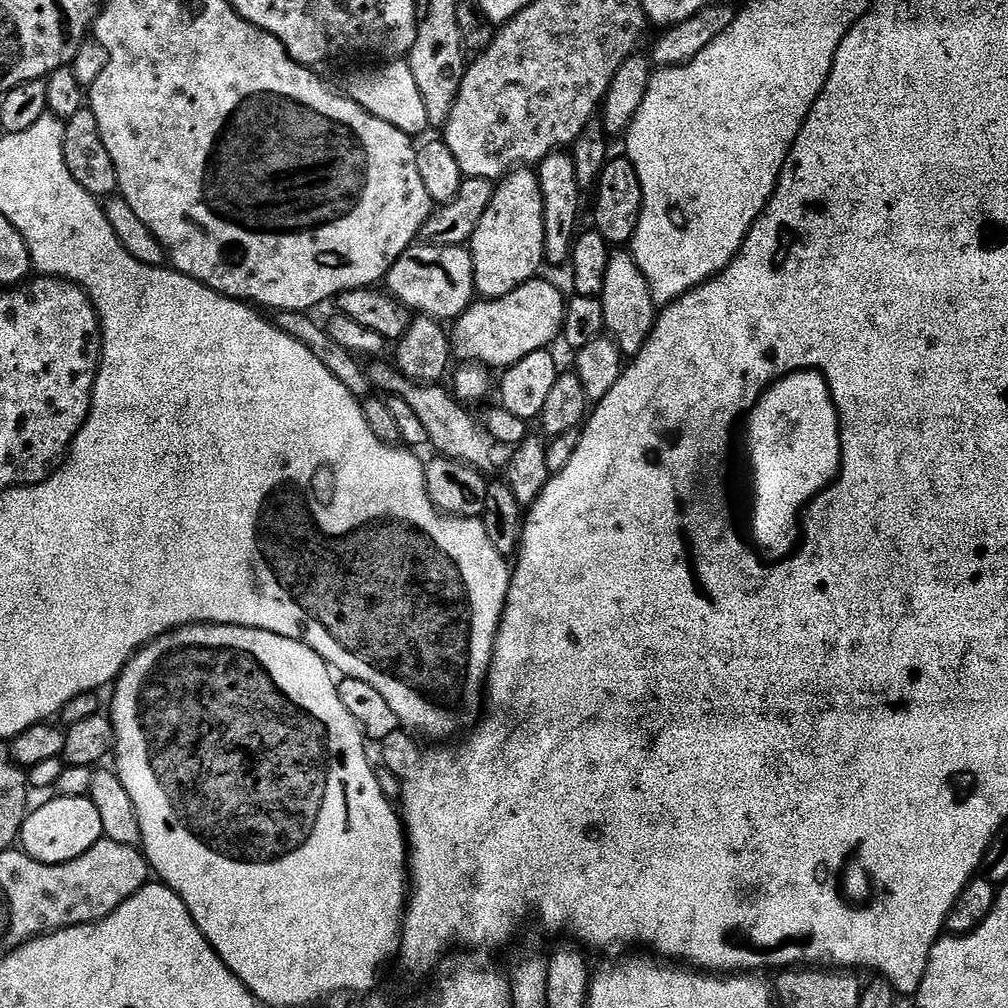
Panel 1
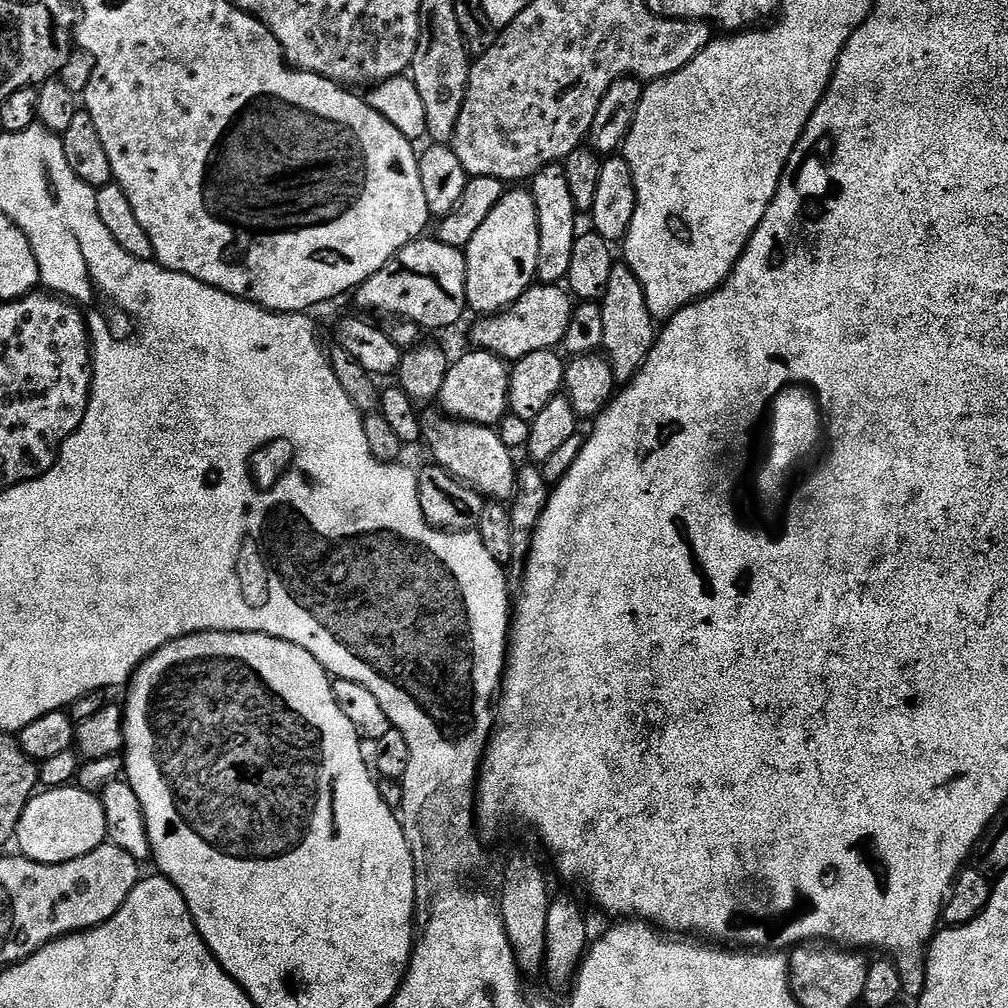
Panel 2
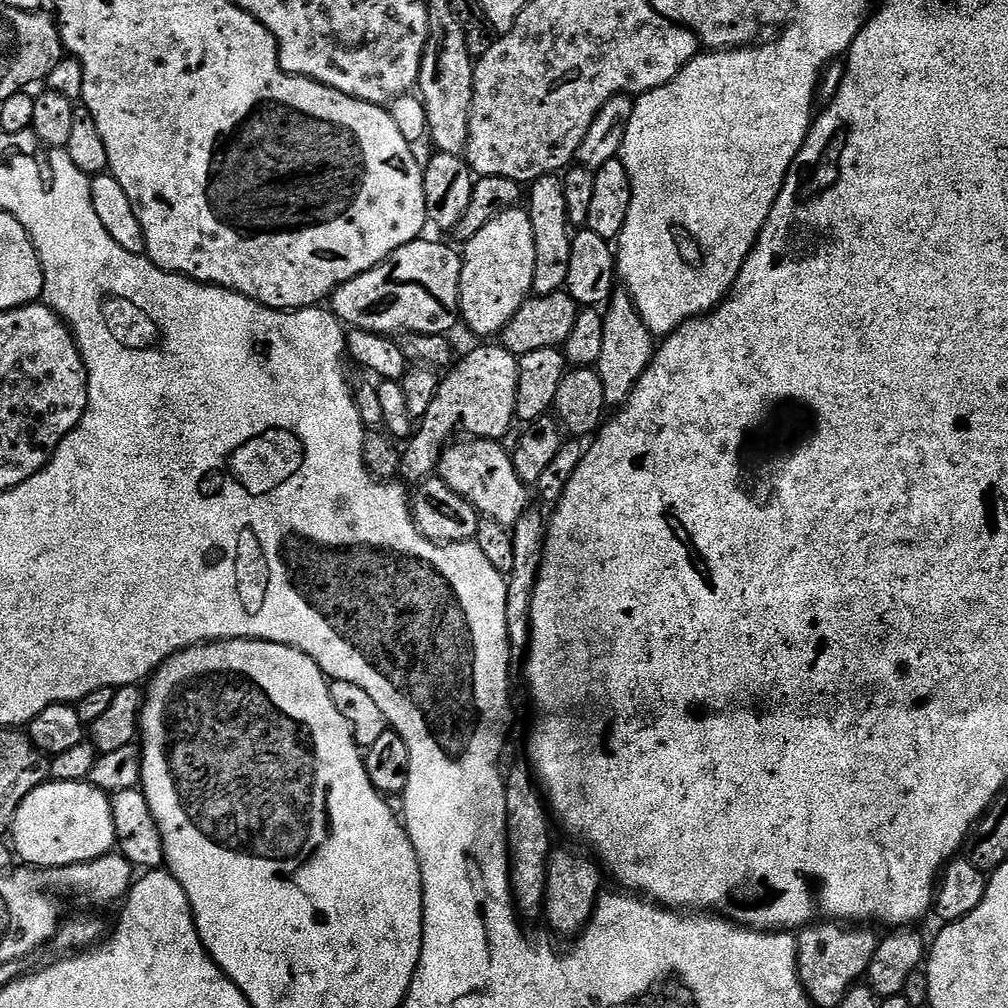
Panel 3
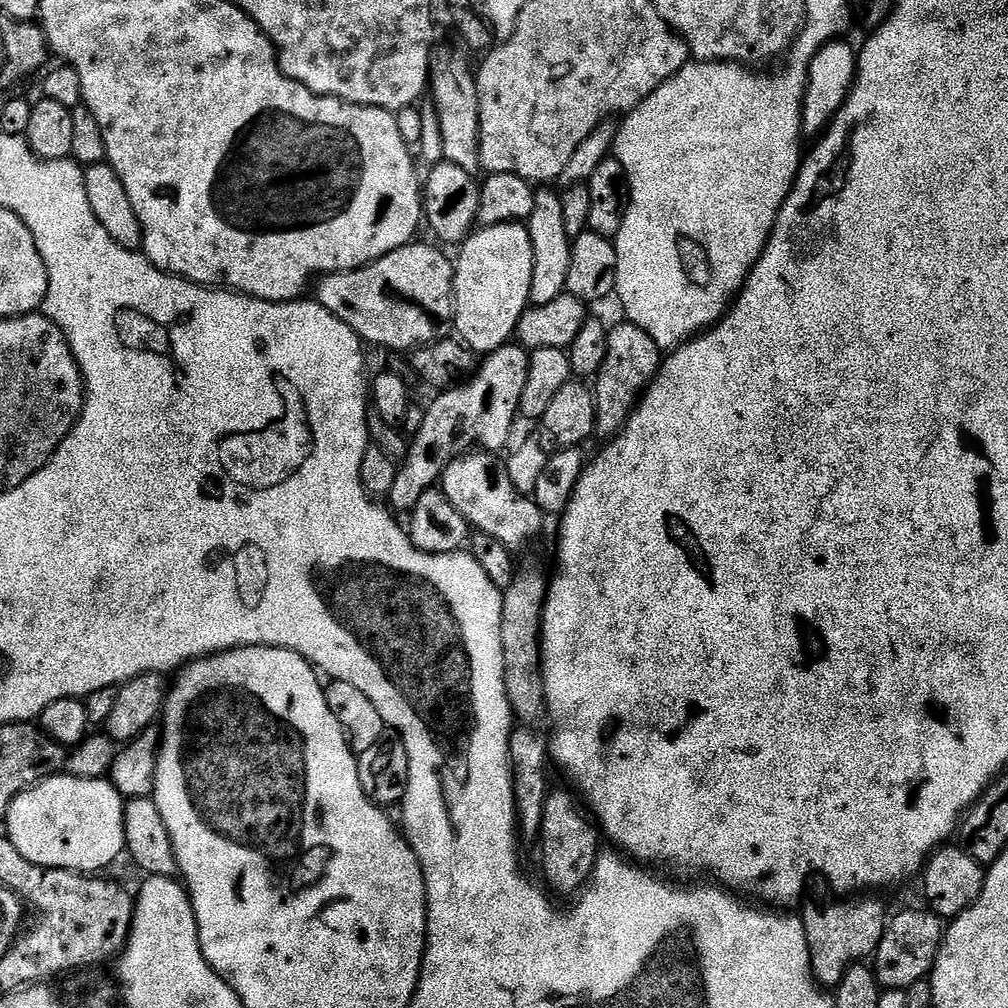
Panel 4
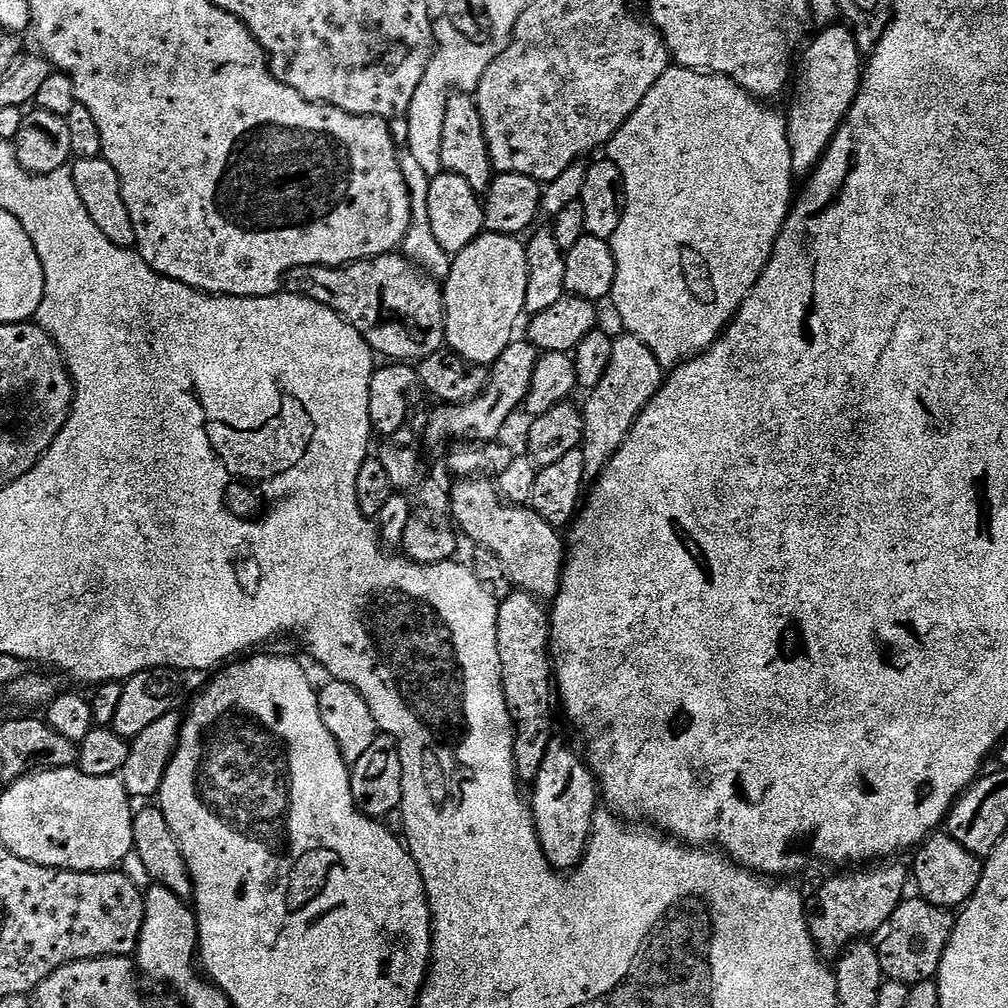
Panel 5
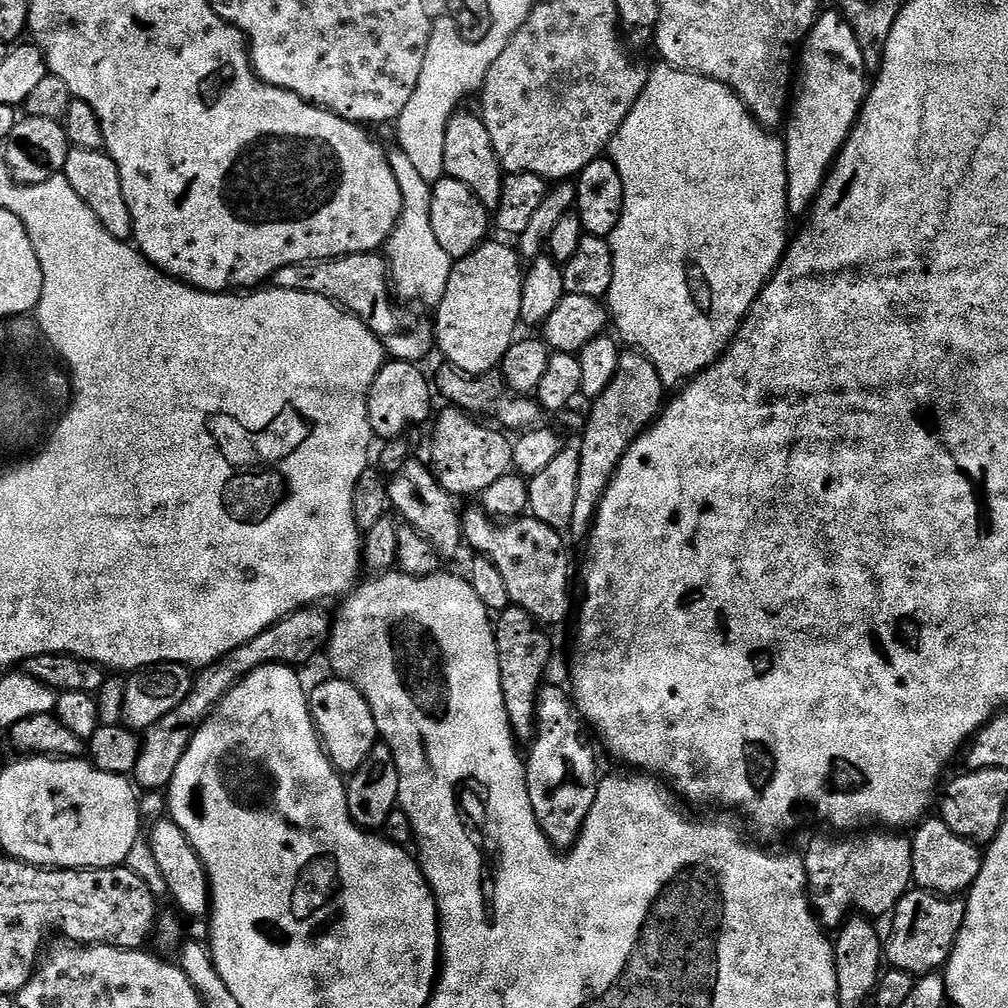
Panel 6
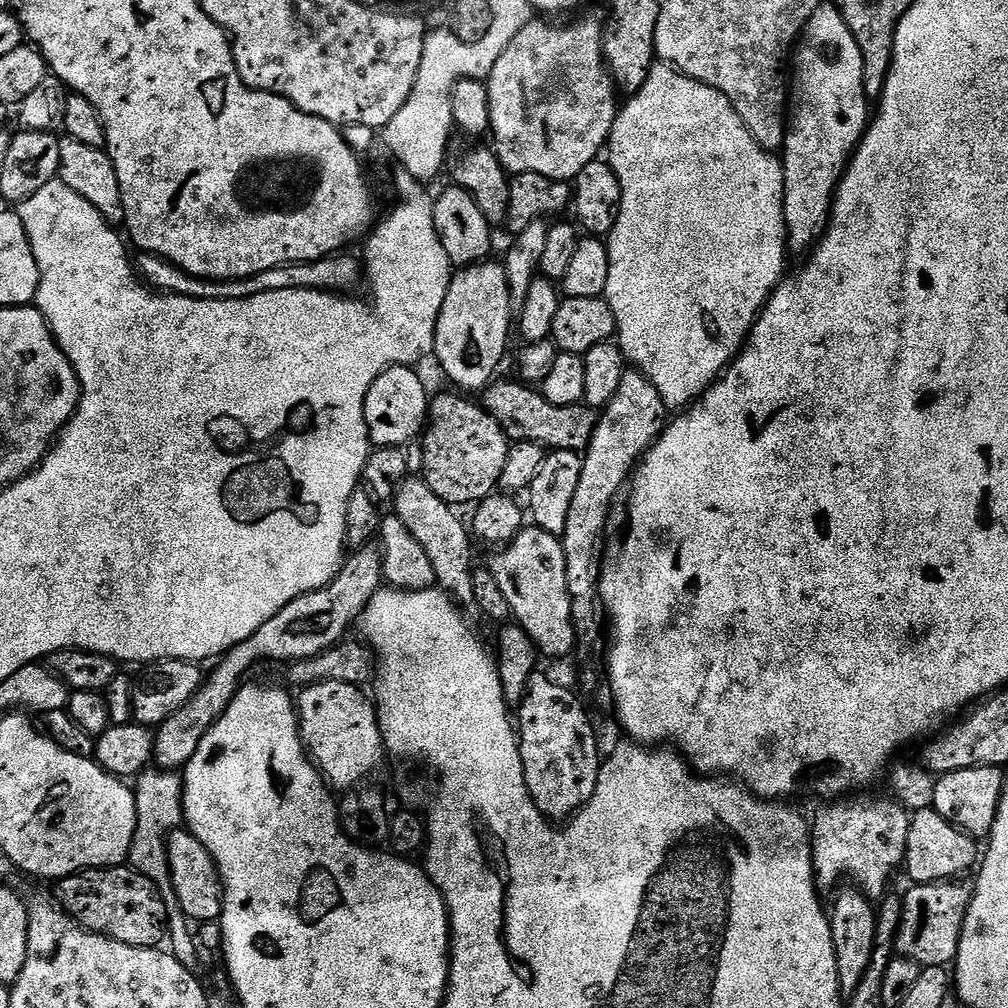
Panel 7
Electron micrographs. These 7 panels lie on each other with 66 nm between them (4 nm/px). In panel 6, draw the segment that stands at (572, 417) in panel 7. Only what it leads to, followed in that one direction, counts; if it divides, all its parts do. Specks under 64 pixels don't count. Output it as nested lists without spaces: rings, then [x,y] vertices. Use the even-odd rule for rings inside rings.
[[[444,366],[436,380],[434,376],[434,388],[439,395],[441,392],[448,399],[446,401],[451,407],[460,408],[469,414],[481,412],[484,416],[493,416],[501,429],[512,434],[523,434],[545,423],[546,413],[539,402],[531,395],[517,395],[511,391],[503,375],[496,370],[484,372],[481,376],[468,376],[454,367]]]

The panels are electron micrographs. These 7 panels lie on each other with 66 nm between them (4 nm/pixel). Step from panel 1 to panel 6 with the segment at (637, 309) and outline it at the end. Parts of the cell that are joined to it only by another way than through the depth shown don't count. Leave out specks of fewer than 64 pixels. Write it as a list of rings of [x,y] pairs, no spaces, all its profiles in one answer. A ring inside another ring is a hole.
[[[639,350],[621,351],[618,372],[614,382],[602,390],[602,394],[591,401],[592,413],[584,424],[584,437],[578,441],[580,465],[578,466],[578,495],[574,502],[574,518],[571,535],[587,537],[600,499],[606,494],[612,476],[618,470],[626,450],[660,415],[666,403],[666,385],[658,378],[654,362],[643,356]]]

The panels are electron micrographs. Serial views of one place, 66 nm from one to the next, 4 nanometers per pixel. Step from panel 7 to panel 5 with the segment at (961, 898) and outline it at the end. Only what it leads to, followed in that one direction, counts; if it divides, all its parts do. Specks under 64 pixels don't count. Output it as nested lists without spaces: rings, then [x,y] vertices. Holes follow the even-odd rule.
[[[905,898],[894,910],[888,937],[879,941],[880,965],[885,977],[909,986],[927,984],[940,969],[942,954],[950,942],[954,916],[949,909],[939,908],[919,898]]]

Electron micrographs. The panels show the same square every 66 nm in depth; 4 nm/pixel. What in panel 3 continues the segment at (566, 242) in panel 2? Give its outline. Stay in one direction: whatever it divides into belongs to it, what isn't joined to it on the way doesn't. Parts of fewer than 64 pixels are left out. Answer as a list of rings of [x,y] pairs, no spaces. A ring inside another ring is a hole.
[[[553,174],[532,181],[526,192],[526,211],[530,218],[530,226],[534,226],[536,257],[534,258],[532,291],[537,296],[554,294],[565,287],[566,274],[570,274],[570,246],[574,235],[568,223],[563,179]]]

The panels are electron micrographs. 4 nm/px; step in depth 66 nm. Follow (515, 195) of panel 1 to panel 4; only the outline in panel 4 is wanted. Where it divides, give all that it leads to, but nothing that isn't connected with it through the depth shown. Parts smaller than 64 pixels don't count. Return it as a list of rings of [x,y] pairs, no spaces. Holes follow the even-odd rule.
[[[517,222],[473,231],[457,252],[460,253],[454,256],[456,273],[452,283],[454,332],[465,348],[476,354],[487,354],[515,337],[518,322],[530,307],[534,246],[530,246],[527,227]]]

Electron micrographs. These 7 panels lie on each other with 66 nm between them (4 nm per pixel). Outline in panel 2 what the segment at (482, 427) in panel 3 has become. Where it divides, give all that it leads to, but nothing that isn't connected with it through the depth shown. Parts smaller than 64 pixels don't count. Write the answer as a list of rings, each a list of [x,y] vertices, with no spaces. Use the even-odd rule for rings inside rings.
[[[471,351],[449,363],[438,397],[438,404],[441,404],[439,407],[454,420],[467,420],[470,424],[499,425],[508,412],[509,365],[492,352]]]

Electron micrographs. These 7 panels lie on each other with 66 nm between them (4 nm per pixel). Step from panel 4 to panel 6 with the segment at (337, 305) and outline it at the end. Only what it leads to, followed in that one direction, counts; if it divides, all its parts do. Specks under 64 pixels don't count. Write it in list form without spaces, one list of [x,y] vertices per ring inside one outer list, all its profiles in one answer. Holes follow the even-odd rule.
[[[376,252],[339,256],[333,260],[307,260],[282,266],[282,270],[273,274],[270,284],[271,287],[282,290],[318,294],[339,308],[354,313],[384,343],[385,353],[393,360],[420,362],[423,361],[423,356],[434,352],[433,321],[429,317],[427,320],[426,317],[419,316],[412,309],[415,307],[405,306],[394,299],[390,287],[390,269],[385,257]]]

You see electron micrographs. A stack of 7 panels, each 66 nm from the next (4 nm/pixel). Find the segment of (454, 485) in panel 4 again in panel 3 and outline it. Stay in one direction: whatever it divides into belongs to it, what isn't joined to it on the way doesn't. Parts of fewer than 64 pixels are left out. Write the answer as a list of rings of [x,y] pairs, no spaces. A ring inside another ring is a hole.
[[[479,438],[461,440],[464,440],[461,444],[449,443],[448,447],[444,449],[444,453],[440,455],[438,465],[440,480],[446,482],[446,486],[450,486],[450,490],[454,490],[454,494],[466,498],[466,502],[470,502],[470,506],[474,506],[483,519],[498,522],[502,527],[510,530],[518,522],[518,518],[522,518],[522,514],[530,507],[530,500],[528,500],[530,488],[518,478],[518,472],[514,470],[512,452],[504,449],[503,443],[494,440]]]

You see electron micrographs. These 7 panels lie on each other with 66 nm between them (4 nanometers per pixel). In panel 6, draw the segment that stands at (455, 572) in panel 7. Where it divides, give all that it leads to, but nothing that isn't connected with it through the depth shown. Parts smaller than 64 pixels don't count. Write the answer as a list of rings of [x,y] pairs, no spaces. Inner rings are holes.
[[[410,458],[391,473],[388,480],[388,503],[394,509],[395,515],[402,518],[407,527],[418,530],[418,534],[425,536],[441,557],[448,558],[459,550],[460,544],[465,543],[462,527],[461,509],[456,509],[457,497],[448,493],[439,484],[433,469],[416,458]]]

